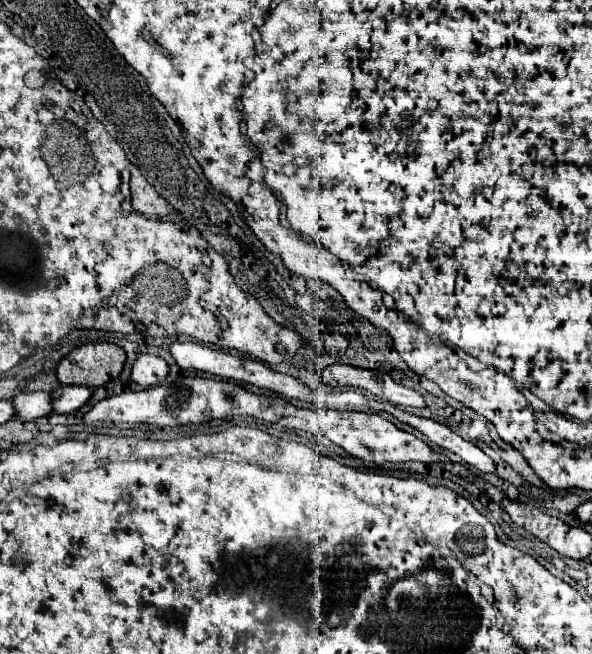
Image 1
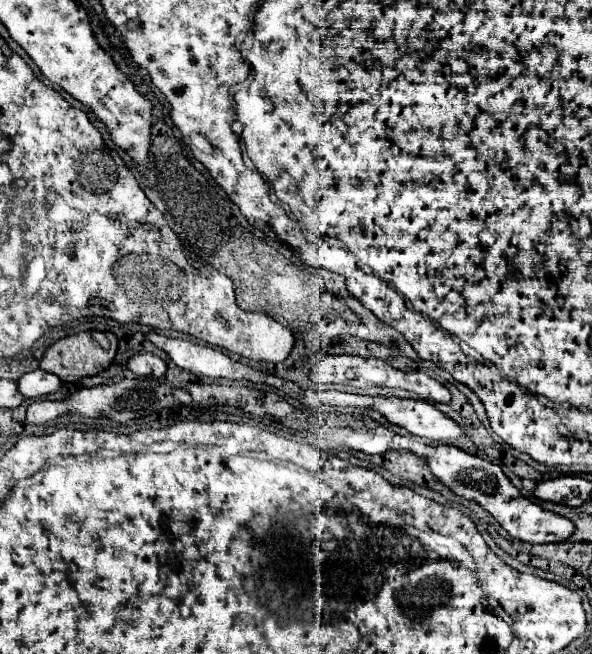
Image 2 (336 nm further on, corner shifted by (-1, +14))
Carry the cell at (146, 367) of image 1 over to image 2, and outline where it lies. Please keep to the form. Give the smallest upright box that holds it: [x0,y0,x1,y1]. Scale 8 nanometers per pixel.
[128,352,166,378]

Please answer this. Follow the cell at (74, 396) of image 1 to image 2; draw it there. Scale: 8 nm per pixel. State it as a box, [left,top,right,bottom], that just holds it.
[18,368,62,398]

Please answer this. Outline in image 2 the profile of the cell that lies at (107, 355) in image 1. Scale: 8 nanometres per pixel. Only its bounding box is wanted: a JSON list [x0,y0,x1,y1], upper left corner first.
[40,332,118,382]

